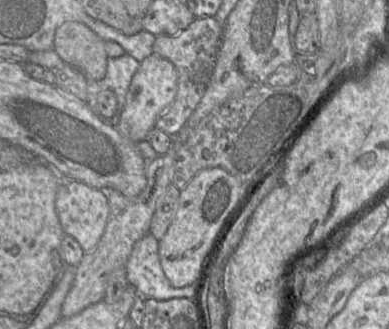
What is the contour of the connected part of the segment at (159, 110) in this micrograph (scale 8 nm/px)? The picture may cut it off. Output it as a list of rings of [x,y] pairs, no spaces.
[[[152,54],[140,62],[135,72],[125,99],[117,129],[127,139],[138,143],[148,139],[155,128],[157,118],[166,111],[174,101],[178,91],[178,74],[171,61],[160,55]]]

